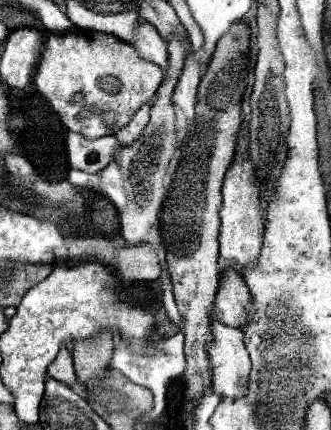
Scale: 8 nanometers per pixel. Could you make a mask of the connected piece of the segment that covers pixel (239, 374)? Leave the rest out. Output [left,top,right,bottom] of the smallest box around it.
[212,323,250,397]

